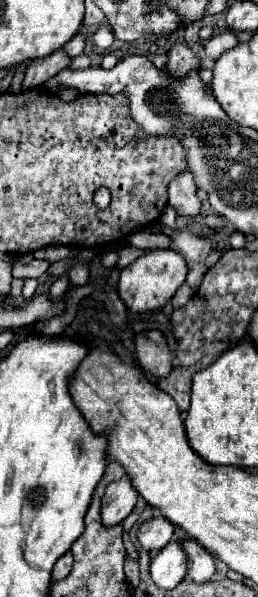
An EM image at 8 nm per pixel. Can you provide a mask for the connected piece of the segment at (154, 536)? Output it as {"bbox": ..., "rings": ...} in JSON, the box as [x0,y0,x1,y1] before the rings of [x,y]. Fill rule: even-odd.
{"bbox":[137,516,175,552],"rings":[[[155,516],[155,518],[145,520],[139,526],[137,538],[143,548],[147,548],[149,552],[157,552],[171,542],[173,530],[175,530],[175,526],[171,522],[167,522],[165,516]]]}

